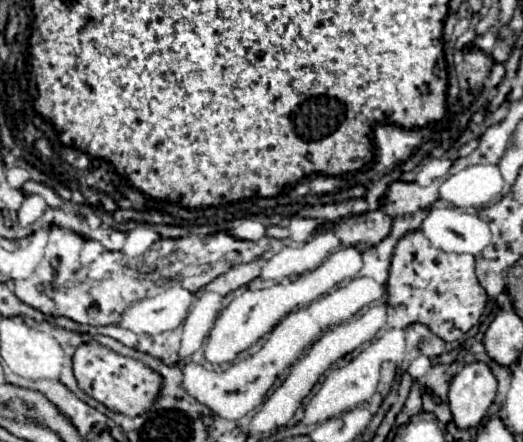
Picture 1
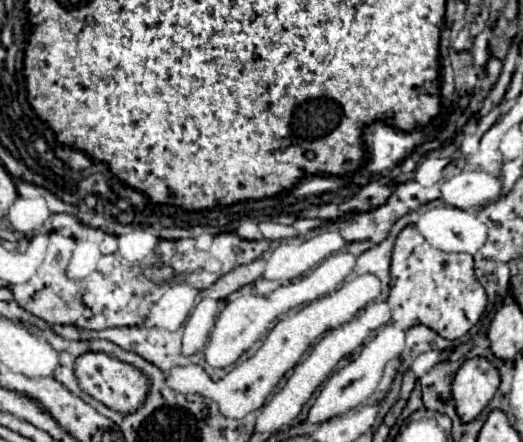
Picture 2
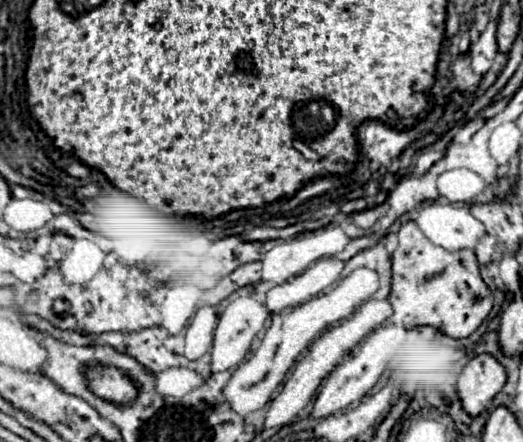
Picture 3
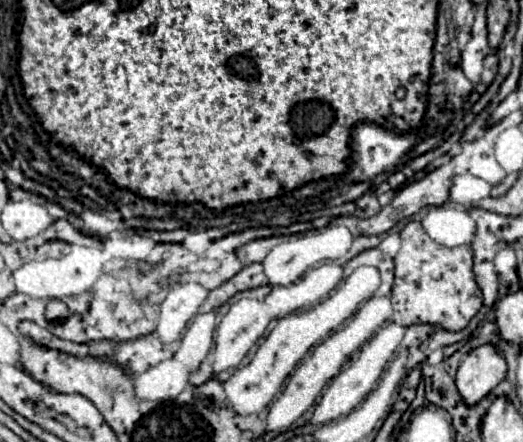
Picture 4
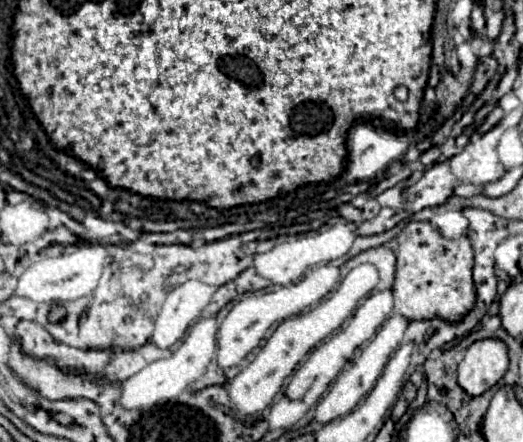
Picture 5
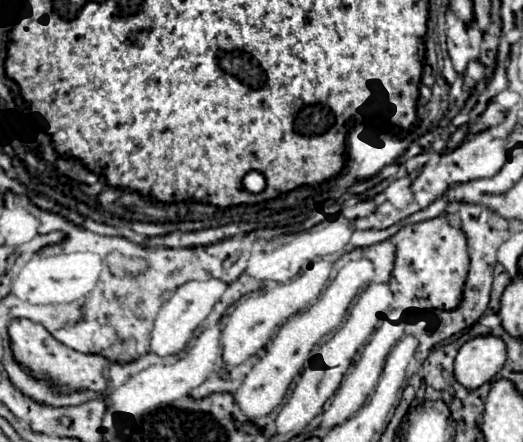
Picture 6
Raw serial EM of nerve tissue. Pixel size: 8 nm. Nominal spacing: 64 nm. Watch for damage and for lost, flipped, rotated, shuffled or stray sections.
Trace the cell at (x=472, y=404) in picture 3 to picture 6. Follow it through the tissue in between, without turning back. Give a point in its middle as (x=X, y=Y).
(x=479, y=360)

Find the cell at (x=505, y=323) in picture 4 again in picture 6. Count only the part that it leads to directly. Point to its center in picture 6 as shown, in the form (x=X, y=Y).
(x=517, y=313)

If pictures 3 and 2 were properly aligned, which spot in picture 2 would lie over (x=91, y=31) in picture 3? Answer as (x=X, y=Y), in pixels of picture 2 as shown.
(x=86, y=26)

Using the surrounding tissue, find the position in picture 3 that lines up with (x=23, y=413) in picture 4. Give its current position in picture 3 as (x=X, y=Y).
(x=22, y=415)

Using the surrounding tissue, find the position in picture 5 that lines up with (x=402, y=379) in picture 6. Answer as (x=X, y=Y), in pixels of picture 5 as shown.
(x=403, y=378)

